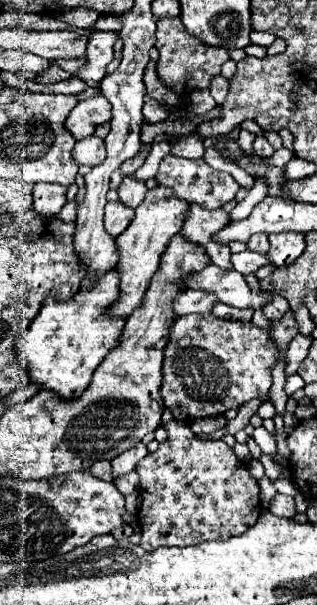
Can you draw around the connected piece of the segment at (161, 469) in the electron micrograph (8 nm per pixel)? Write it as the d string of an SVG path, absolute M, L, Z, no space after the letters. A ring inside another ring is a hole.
M170 421L162 427L168 431L168 439L160 443L154 453L146 455L136 467L140 475L142 497L138 511L138 523L142 527L140 547L146 551L156 551L162 545L186 547L198 545L202 541L226 541L254 527L260 515L260 487L258 481L250 475L248 465L234 455L232 447L228 447L224 441L198 439L184 421Z

